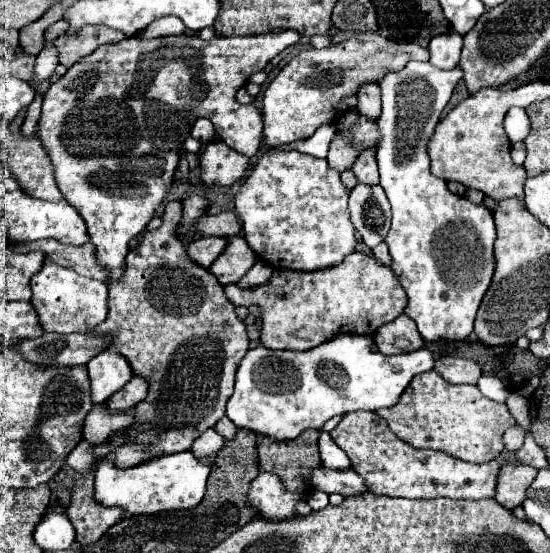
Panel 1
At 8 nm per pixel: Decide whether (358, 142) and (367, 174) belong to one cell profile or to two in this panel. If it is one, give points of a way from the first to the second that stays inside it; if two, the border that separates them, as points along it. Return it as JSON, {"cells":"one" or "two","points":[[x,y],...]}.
{"cells":"two","points":[[352,169],[352,166],[356,163],[358,156],[360,156],[362,152],[371,149],[374,150]]}

